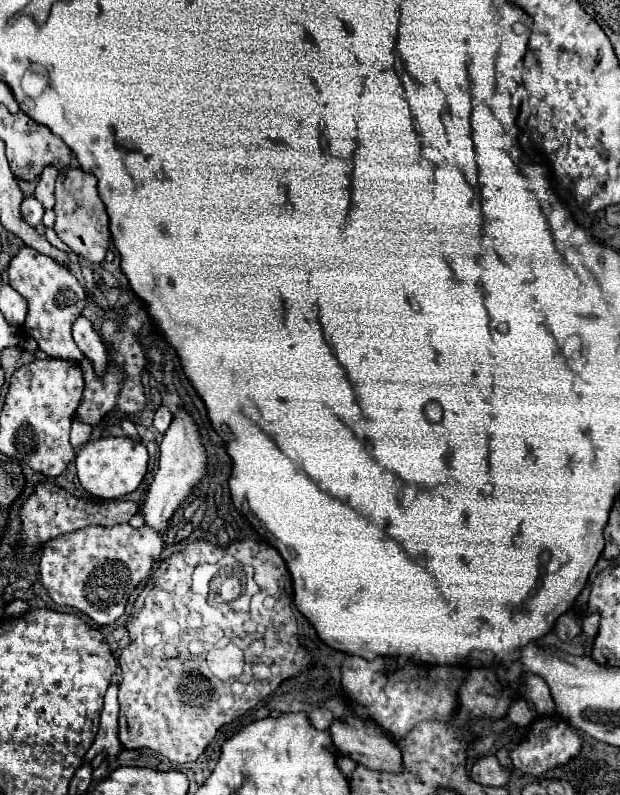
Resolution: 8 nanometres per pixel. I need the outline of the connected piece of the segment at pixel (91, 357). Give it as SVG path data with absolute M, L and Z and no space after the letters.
M78 317L74 327L72 327L72 337L78 345L78 349L84 353L84 357L92 363L94 371L98 375L106 373L108 367L108 355L106 355L106 347L100 339L100 335L94 331L92 323L86 317Z

